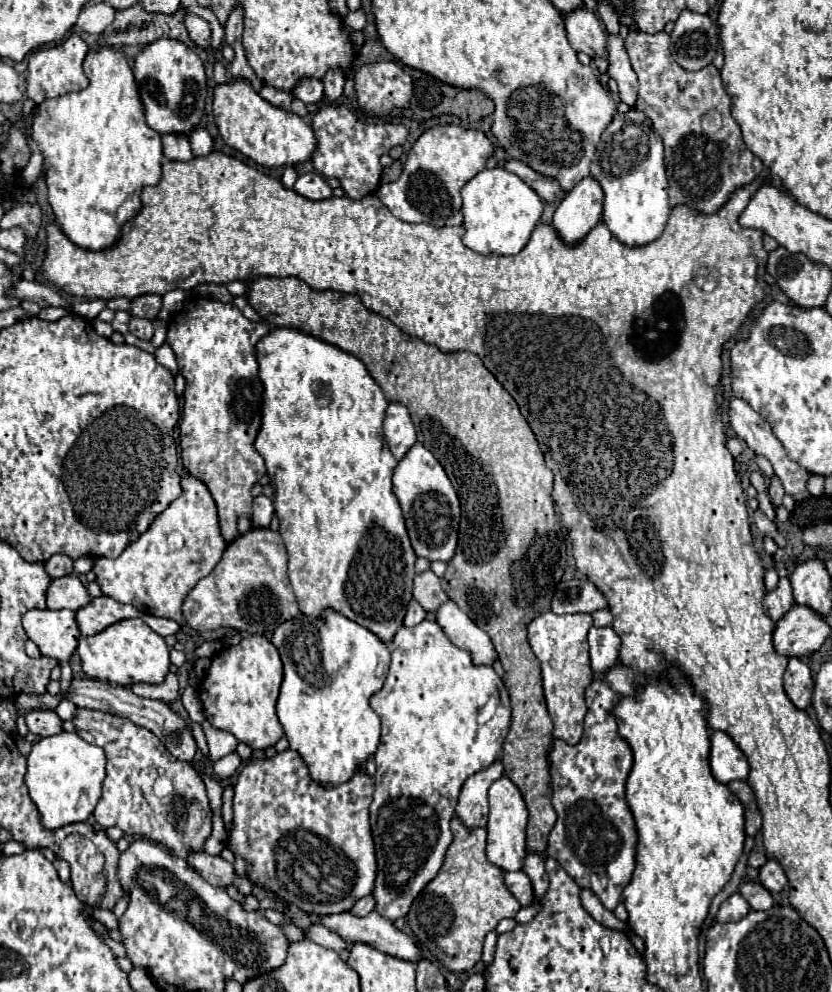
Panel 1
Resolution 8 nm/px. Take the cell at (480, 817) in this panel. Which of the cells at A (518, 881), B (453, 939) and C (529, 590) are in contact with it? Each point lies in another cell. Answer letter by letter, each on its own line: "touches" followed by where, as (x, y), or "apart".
A: apart
B: touches (466, 825)
C: touches (503, 764)

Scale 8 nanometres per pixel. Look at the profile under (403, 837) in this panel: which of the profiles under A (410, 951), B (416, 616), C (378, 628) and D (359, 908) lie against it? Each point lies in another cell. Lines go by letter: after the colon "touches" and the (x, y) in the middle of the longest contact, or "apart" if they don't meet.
A: touches (383, 915)
B: touches (415, 624)
C: touches (394, 633)
D: touches (373, 901)

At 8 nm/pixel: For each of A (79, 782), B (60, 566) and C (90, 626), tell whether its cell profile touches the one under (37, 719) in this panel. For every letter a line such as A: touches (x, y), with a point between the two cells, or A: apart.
A: touches (52, 735)
B: apart
C: apart

